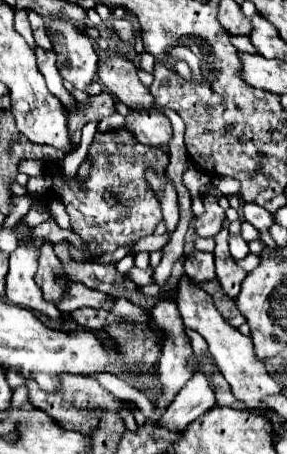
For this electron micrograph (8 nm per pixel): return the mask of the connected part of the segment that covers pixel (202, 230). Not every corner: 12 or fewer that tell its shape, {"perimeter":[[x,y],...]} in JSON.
{"perimeter":[[217,196],[203,198],[205,212],[195,220],[195,232],[211,238],[221,230],[225,210]]}

